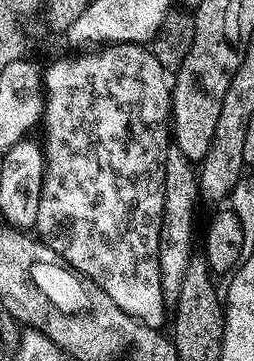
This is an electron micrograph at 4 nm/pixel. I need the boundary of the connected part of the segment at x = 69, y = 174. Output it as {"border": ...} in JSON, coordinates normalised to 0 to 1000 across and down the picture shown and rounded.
{"border":[[[559,222],[543,227],[543,283],[528,271],[496,283],[472,277],[472,305],[417,305],[417,310],[378,310],[339,332],[315,332],[315,343],[299,343],[307,332],[283,321],[283,305],[220,305],[244,299],[244,283],[228,288],[220,277],[205,277],[197,288],[197,260],[169,260],[169,324],[165,355],[173,349],[173,388],[165,385],[165,407],[173,416],[173,501],[165,504],[165,537],[150,560],[150,604],[142,607],[138,640],[157,643],[157,654],[173,662],[173,676],[217,704],[264,740],[303,751],[323,765],[343,765],[350,776],[366,776],[390,798],[417,803],[417,814],[433,814],[433,825],[453,842],[496,870],[512,870],[531,886],[555,886],[575,903],[594,909],[642,911],[654,898],[654,856],[646,850],[646,828],[638,825],[638,770],[630,767],[630,740],[622,737],[622,693],[630,690],[630,640],[638,637],[638,604],[646,601],[646,496],[654,493],[654,438],[669,418],[669,332],[606,332],[598,310],[575,299],[598,299],[598,277],[591,260],[575,260],[575,249],[591,249],[591,233],[575,238]]]}

